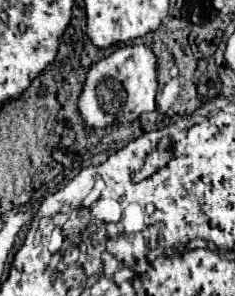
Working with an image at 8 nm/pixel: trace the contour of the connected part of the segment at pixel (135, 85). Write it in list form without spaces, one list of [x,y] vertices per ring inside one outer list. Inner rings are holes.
[[[122,45],[108,57],[94,63],[78,101],[78,109],[90,127],[112,127],[138,119],[142,113],[156,109],[158,91],[158,57],[148,45]]]

